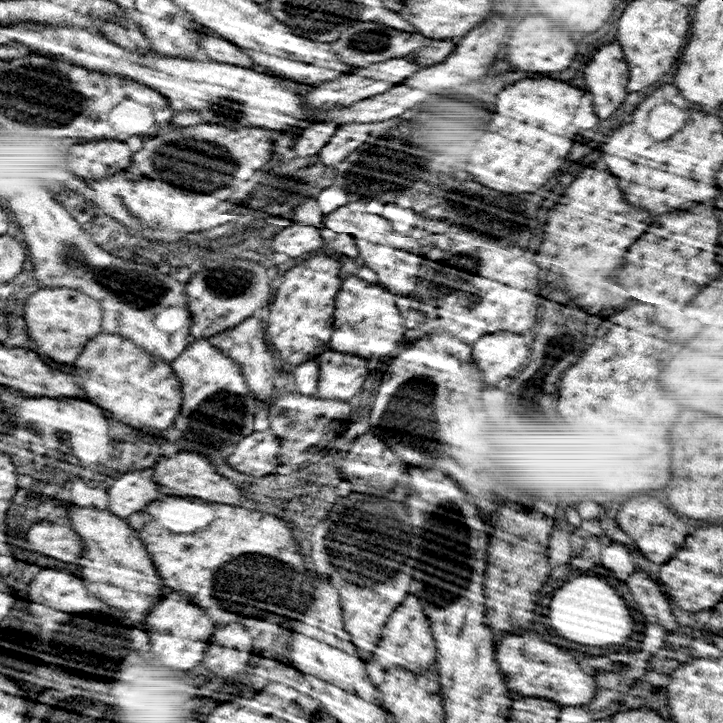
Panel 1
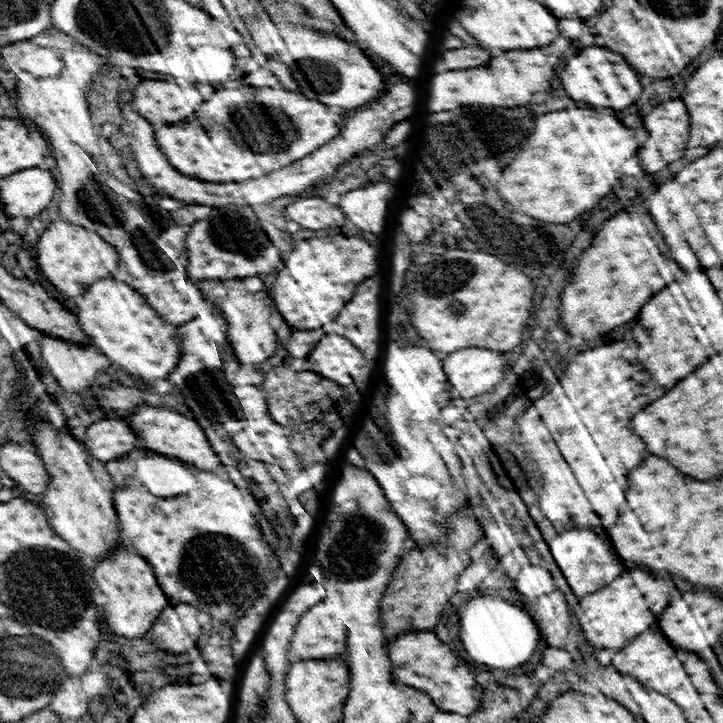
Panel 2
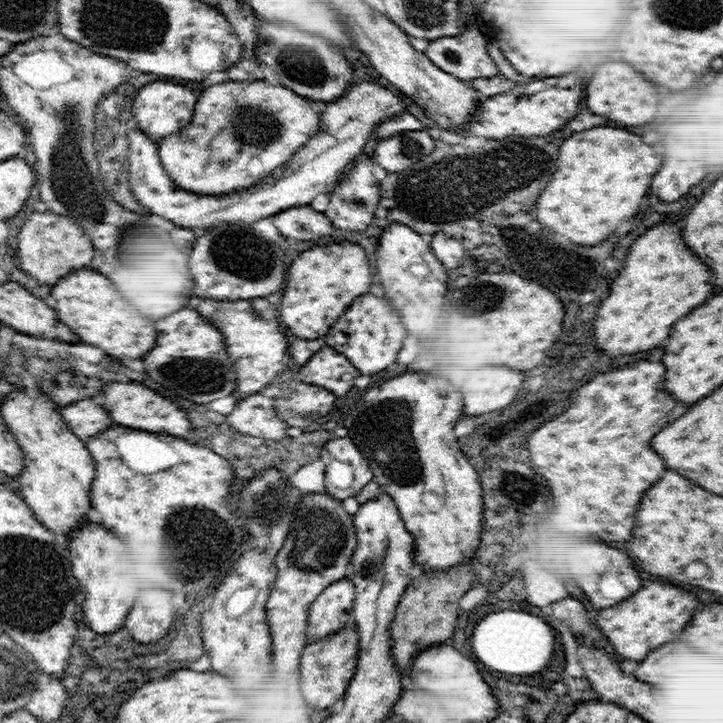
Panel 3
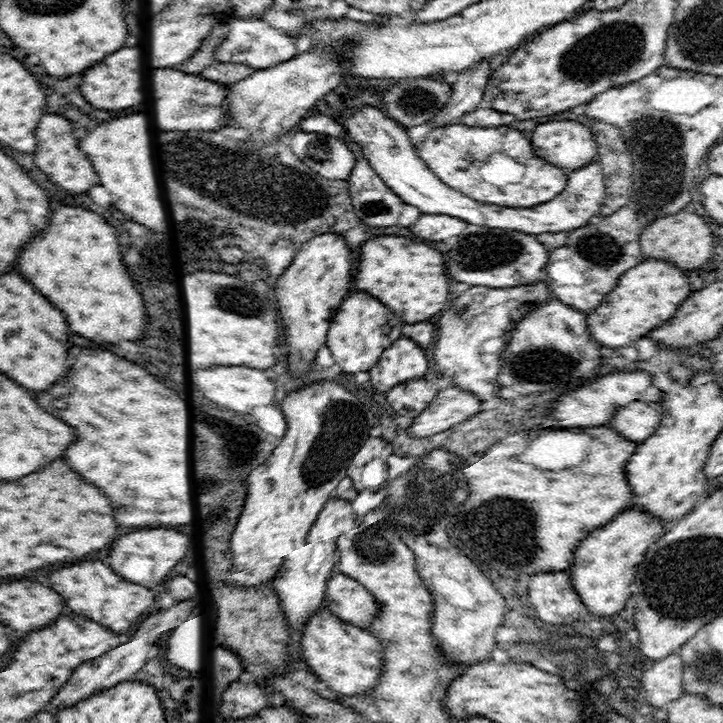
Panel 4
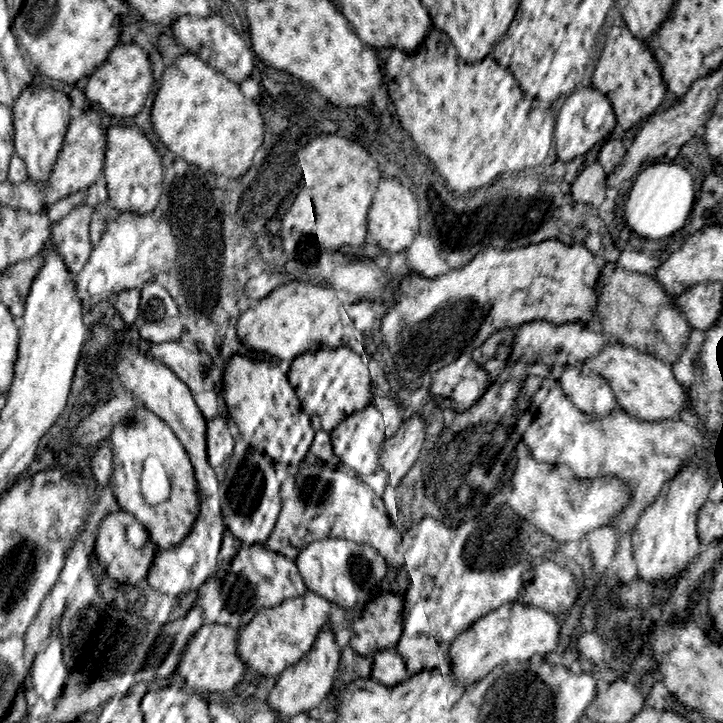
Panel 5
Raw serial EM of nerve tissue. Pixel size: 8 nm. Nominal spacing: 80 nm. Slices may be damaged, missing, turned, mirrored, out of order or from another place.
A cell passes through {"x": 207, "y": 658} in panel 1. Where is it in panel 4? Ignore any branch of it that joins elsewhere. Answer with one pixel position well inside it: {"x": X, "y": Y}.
{"x": 554, "y": 600}

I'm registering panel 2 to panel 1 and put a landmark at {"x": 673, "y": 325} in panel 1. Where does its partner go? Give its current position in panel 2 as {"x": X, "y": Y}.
{"x": 650, "y": 376}

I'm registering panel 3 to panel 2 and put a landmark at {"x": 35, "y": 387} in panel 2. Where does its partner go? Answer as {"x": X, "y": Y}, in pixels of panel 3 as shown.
{"x": 15, "y": 374}

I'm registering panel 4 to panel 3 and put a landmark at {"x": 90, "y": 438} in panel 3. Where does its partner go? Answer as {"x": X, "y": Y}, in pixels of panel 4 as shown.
{"x": 629, "y": 443}

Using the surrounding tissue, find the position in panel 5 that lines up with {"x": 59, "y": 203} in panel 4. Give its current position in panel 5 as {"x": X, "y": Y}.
{"x": 249, "y": 15}

